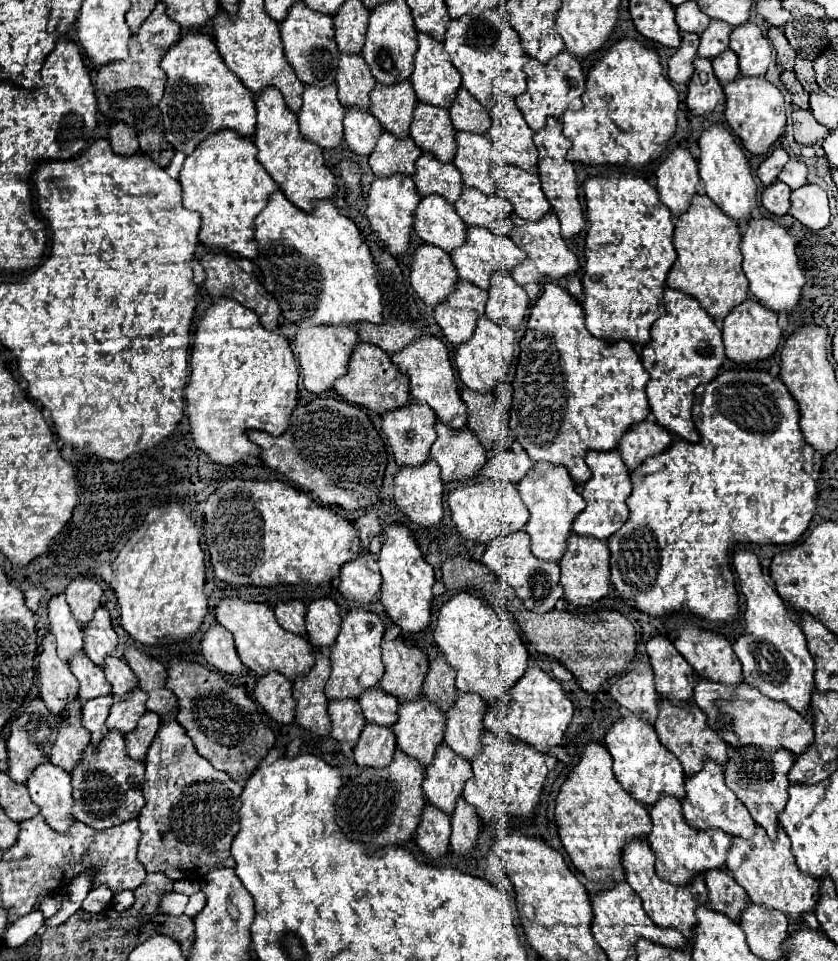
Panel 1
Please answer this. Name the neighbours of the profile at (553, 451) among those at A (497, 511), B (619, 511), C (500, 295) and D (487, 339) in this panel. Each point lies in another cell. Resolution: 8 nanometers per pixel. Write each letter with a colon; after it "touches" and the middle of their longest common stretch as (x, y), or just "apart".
A: apart
B: touches (586, 463)
C: touches (528, 310)
D: touches (516, 353)

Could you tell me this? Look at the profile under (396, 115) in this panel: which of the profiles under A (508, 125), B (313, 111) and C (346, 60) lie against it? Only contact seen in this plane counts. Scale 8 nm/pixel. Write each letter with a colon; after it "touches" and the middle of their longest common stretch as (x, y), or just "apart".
A: apart
B: apart
C: touches (369, 95)

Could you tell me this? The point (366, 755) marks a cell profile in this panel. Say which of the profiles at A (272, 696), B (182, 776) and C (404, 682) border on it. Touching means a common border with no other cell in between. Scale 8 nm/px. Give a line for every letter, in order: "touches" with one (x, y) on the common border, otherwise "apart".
A: apart
B: apart
C: apart

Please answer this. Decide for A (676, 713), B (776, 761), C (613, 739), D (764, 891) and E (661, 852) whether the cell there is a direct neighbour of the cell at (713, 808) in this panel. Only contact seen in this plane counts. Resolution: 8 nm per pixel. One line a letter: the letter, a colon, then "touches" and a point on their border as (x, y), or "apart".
A: touches (702, 764)
B: touches (737, 796)
C: touches (683, 787)
D: touches (746, 837)
E: touches (699, 828)

